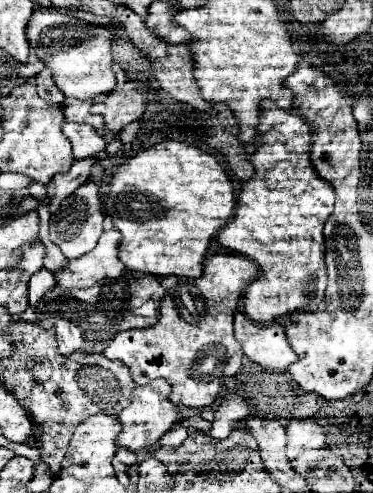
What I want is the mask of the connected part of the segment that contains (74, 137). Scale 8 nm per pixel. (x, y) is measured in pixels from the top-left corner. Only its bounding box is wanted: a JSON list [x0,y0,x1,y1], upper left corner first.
[62,121,106,159]

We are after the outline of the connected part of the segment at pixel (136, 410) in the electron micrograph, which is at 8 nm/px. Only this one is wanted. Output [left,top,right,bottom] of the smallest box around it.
[118,379,178,451]

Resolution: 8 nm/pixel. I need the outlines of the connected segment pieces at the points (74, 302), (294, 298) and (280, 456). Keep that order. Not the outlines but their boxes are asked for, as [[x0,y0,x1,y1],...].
[[38,231,164,353],[218,103,336,325],[250,419,288,471]]

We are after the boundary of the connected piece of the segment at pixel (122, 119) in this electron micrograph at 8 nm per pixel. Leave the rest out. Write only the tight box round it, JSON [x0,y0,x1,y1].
[94,62,146,133]

